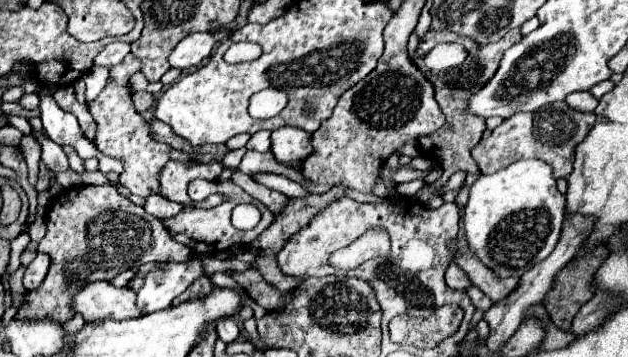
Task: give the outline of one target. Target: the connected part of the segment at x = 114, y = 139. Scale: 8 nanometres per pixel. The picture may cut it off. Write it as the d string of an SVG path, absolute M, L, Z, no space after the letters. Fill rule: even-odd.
M107 83L107 87L99 93L99 97L89 105L89 111L97 123L97 135L95 145L101 153L121 159L123 161L123 173L121 173L121 185L127 187L133 195L149 197L159 191L159 171L169 161L169 145L153 141L149 135L149 127L145 119L135 111L131 103L131 91L127 85L119 87L117 83Z

